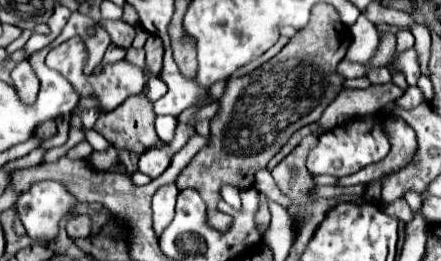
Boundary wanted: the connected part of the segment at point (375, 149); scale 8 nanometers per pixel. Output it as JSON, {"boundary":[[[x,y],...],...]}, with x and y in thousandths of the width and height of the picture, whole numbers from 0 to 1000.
{"boundary":[[[853,441],[830,464],[798,456],[785,479],[766,479],[721,525],[721,556],[703,571],[703,594],[694,602],[694,640],[712,670],[757,670],[757,678],[785,678],[821,640],[862,617],[880,579],[884,548],[866,502],[866,441]]]}

